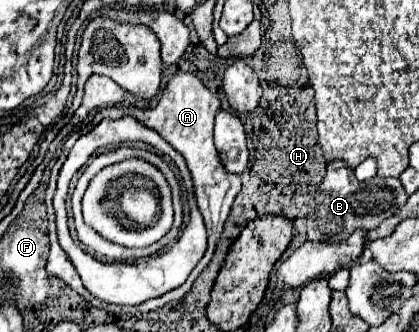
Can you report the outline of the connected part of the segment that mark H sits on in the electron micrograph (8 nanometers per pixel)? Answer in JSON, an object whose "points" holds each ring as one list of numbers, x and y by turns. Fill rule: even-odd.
{"points":[[291,59,293,71,291,77,287,73,281,79,265,79,263,77,263,97,257,109,249,111,249,115,239,115,247,133,249,147,249,163,241,173,243,187,237,195,237,201,231,207,231,215,225,223,225,231,219,239,217,251,229,251,231,243,239,237,243,227,255,219,257,215,277,213,289,215,293,221,295,233,287,247,287,251,295,251,305,239,307,231,307,207,309,199,315,195,321,179,325,177,325,157,317,143,317,117,313,103,313,89,309,87,309,77,301,59]]}

